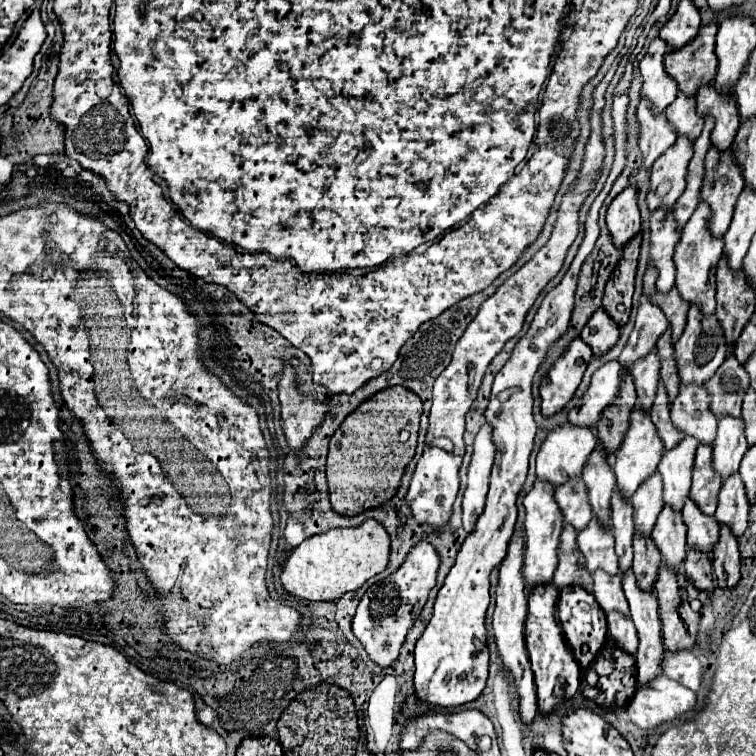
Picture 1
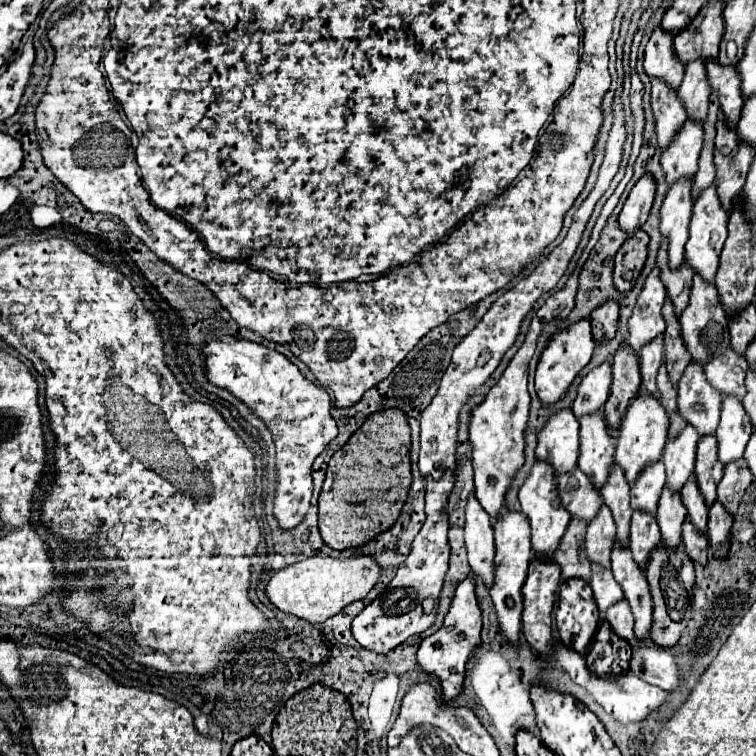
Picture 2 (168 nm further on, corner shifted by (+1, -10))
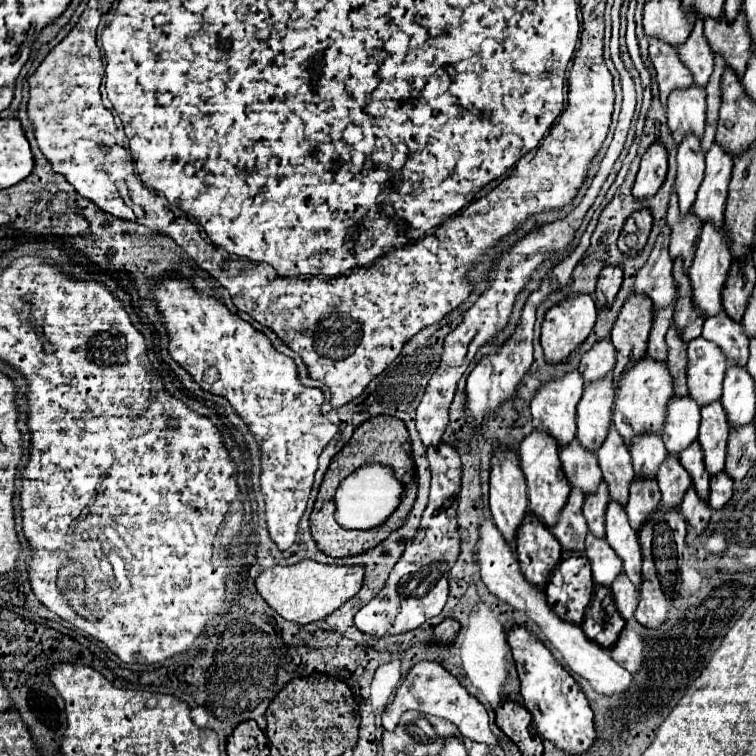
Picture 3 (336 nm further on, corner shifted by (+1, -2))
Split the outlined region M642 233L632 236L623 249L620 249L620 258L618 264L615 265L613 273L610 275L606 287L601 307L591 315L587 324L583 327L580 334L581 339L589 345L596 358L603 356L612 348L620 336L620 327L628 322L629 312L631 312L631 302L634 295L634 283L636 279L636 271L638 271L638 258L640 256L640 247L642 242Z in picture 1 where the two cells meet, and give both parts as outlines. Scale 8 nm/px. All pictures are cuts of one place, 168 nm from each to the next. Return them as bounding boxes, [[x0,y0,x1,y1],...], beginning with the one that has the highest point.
[[602,233,642,326],[580,306,620,358]]

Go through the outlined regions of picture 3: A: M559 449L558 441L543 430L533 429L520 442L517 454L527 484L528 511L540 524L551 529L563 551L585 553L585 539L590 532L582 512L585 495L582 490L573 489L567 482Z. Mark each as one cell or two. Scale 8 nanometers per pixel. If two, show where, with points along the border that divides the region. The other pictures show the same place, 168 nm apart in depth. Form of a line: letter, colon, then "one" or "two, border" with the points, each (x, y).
A: two, border (571, 487), (568, 499), (552, 529)

